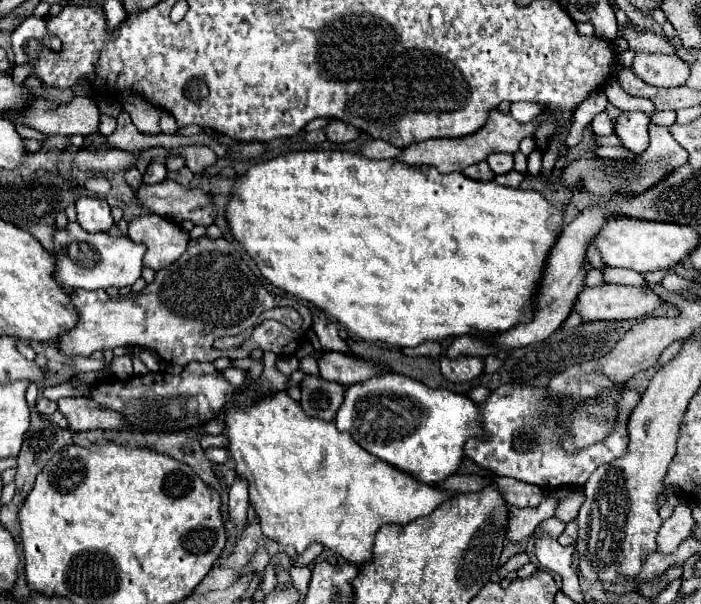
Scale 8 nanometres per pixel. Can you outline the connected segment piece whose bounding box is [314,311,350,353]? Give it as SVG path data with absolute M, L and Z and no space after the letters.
M322 311L316 313L314 317L314 331L322 343L324 349L330 349L330 351L340 351L340 353L350 353L348 345L340 339L338 335L338 327L332 319L328 319L328 315L324 315Z

